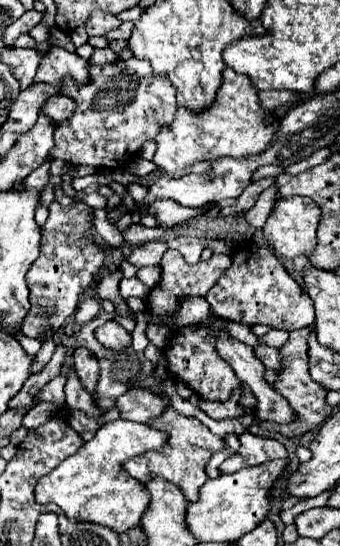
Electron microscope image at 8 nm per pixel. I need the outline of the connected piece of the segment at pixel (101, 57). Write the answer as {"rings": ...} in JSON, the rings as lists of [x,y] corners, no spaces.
{"rings":[[[107,46],[107,48],[97,48],[95,52],[93,52],[93,56],[89,58],[89,62],[91,64],[97,64],[97,66],[103,66],[103,64],[109,64],[109,62],[115,62],[117,60],[117,54]]]}

